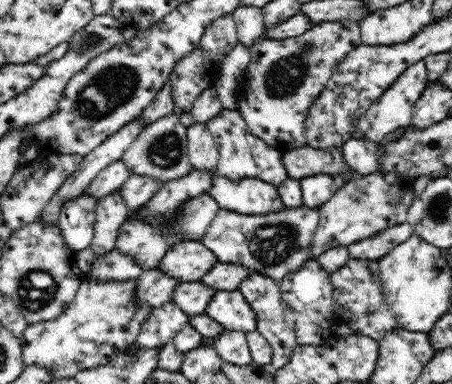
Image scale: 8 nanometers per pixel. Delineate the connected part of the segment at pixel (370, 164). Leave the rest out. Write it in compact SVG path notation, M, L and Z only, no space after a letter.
M351 138L345 141L341 146L341 158L343 164L347 166L347 171L331 175L333 182L337 185L343 185L345 181L351 179L350 175L359 176L369 175L377 172L377 159L381 155L381 146L369 140Z

